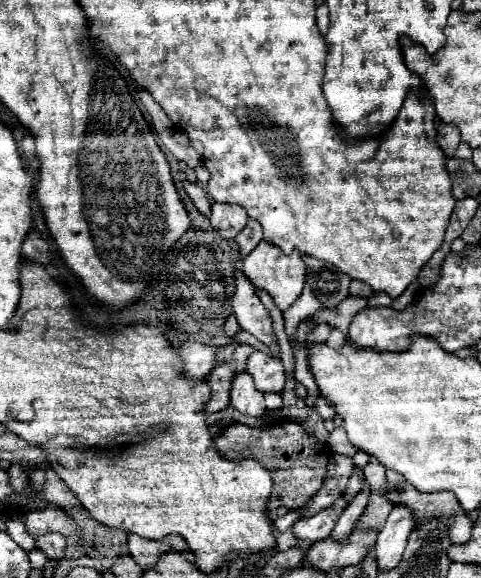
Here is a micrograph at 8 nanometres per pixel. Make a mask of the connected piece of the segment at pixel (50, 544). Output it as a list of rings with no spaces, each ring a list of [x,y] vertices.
[[[46,533],[46,535],[38,537],[36,543],[38,543],[38,549],[42,549],[46,553],[48,559],[50,557],[60,559],[62,551],[64,551],[64,545],[66,545],[66,537],[58,535],[58,533]]]

